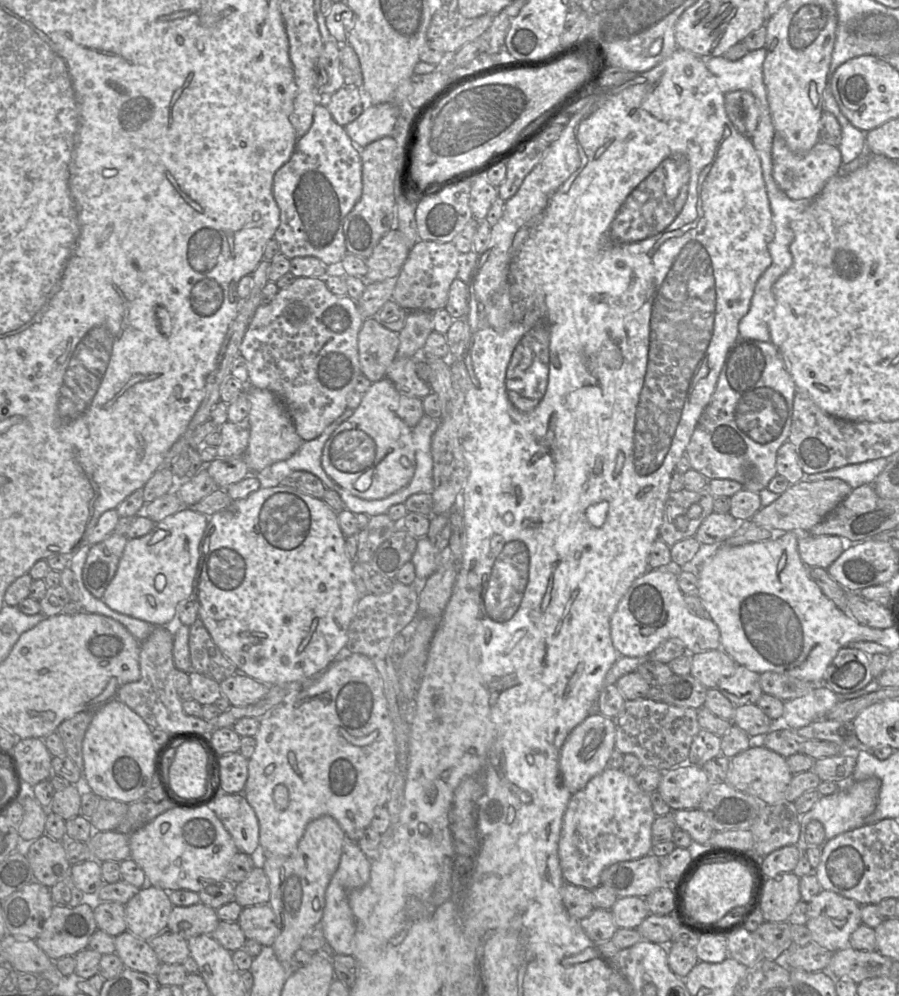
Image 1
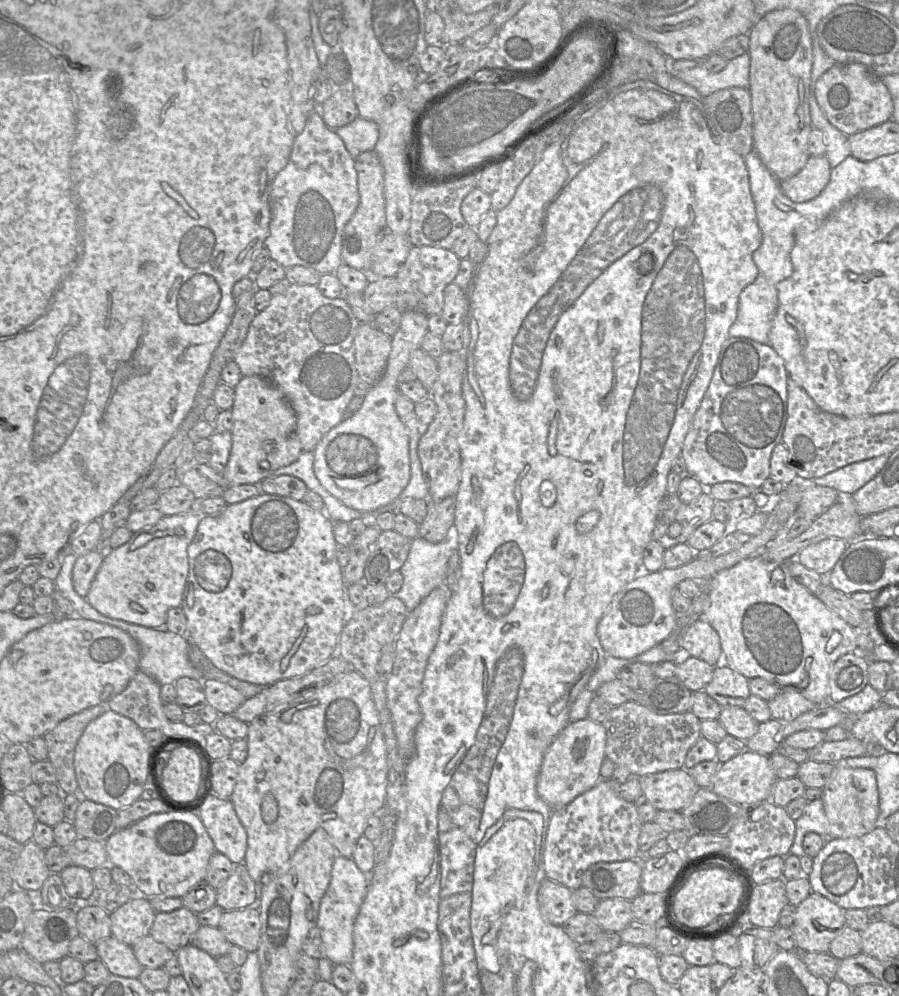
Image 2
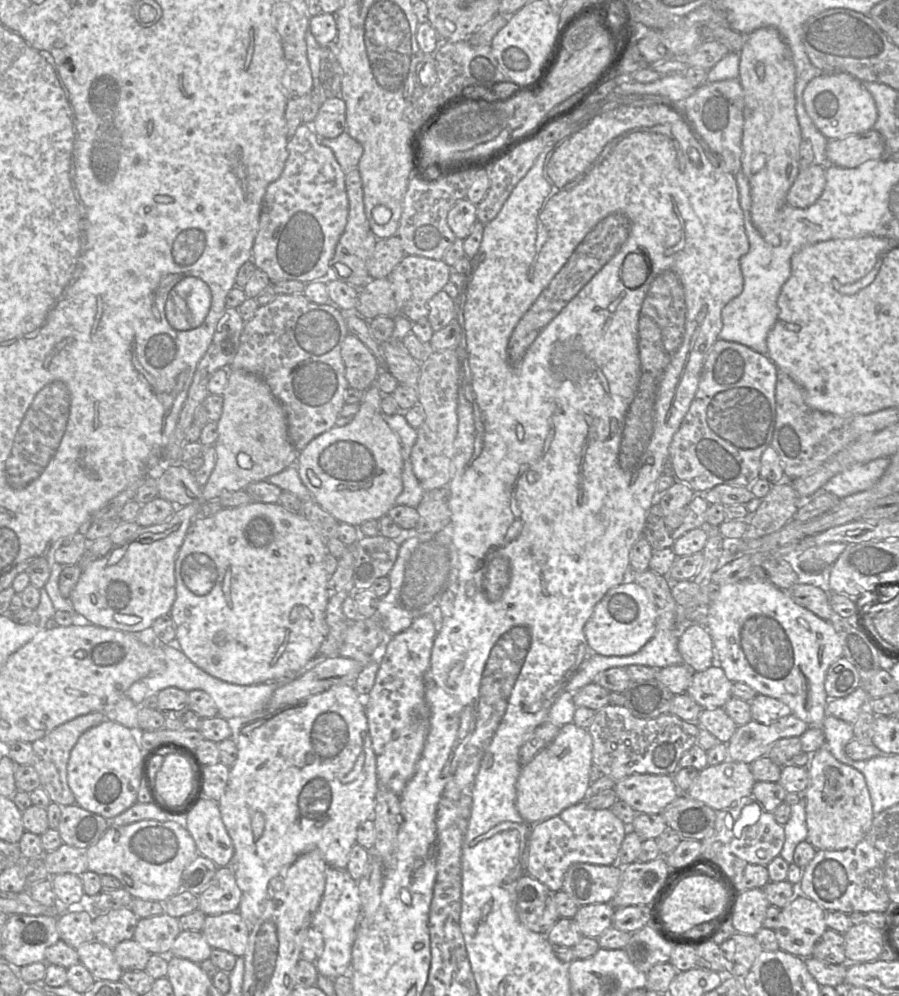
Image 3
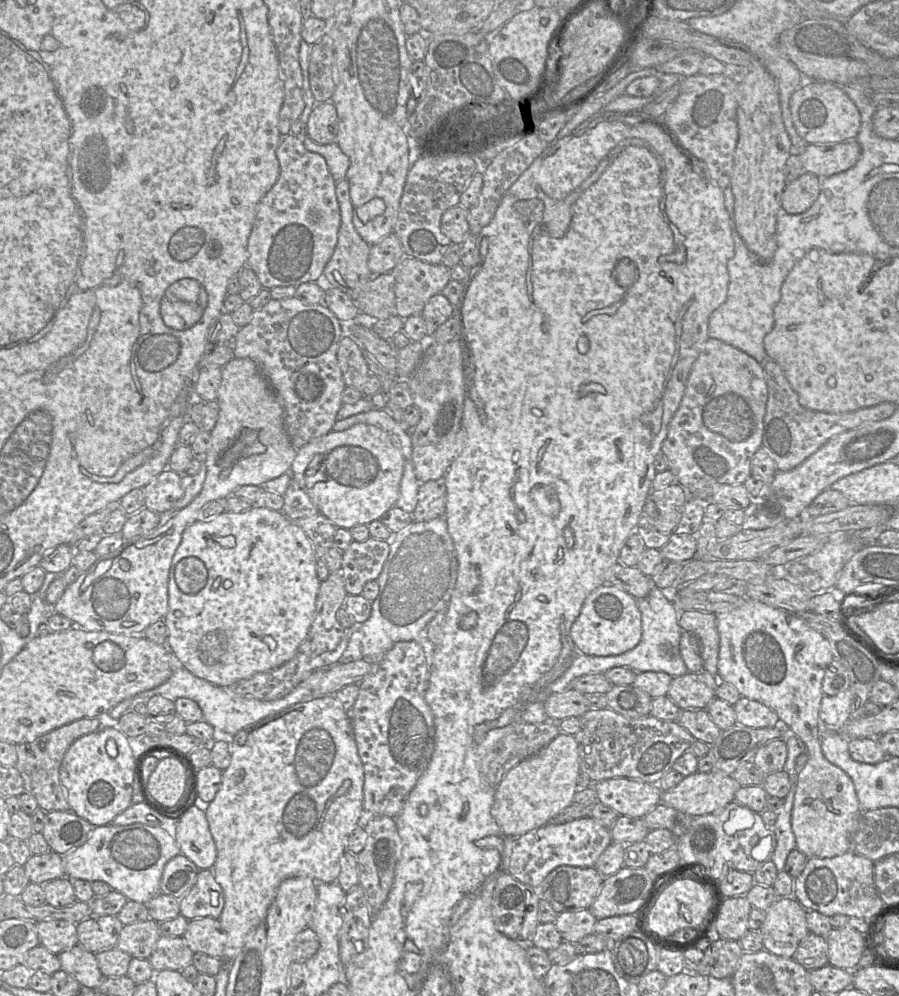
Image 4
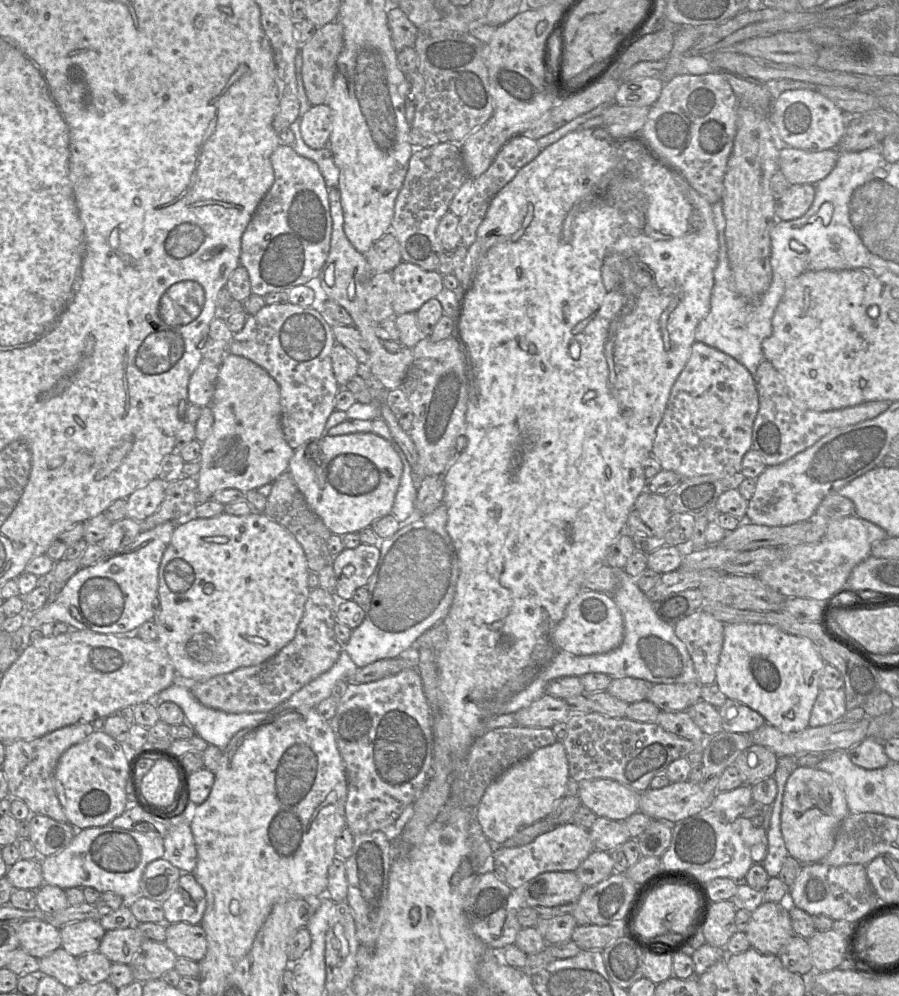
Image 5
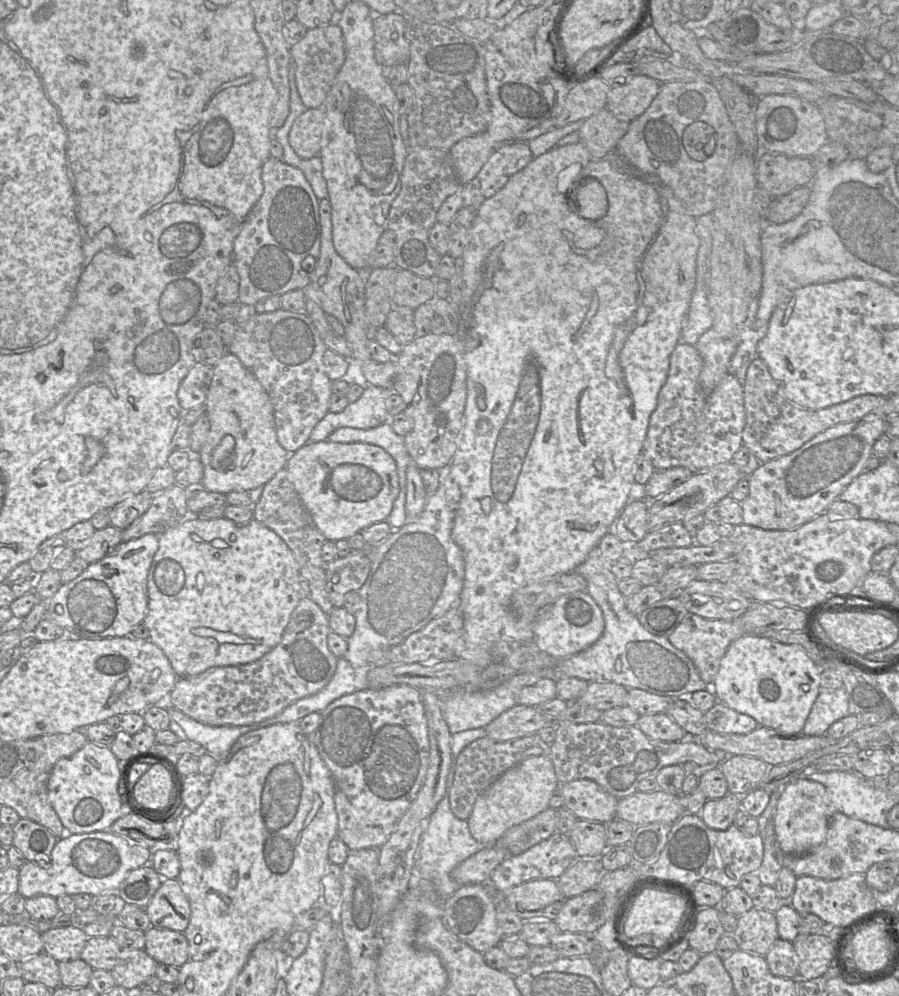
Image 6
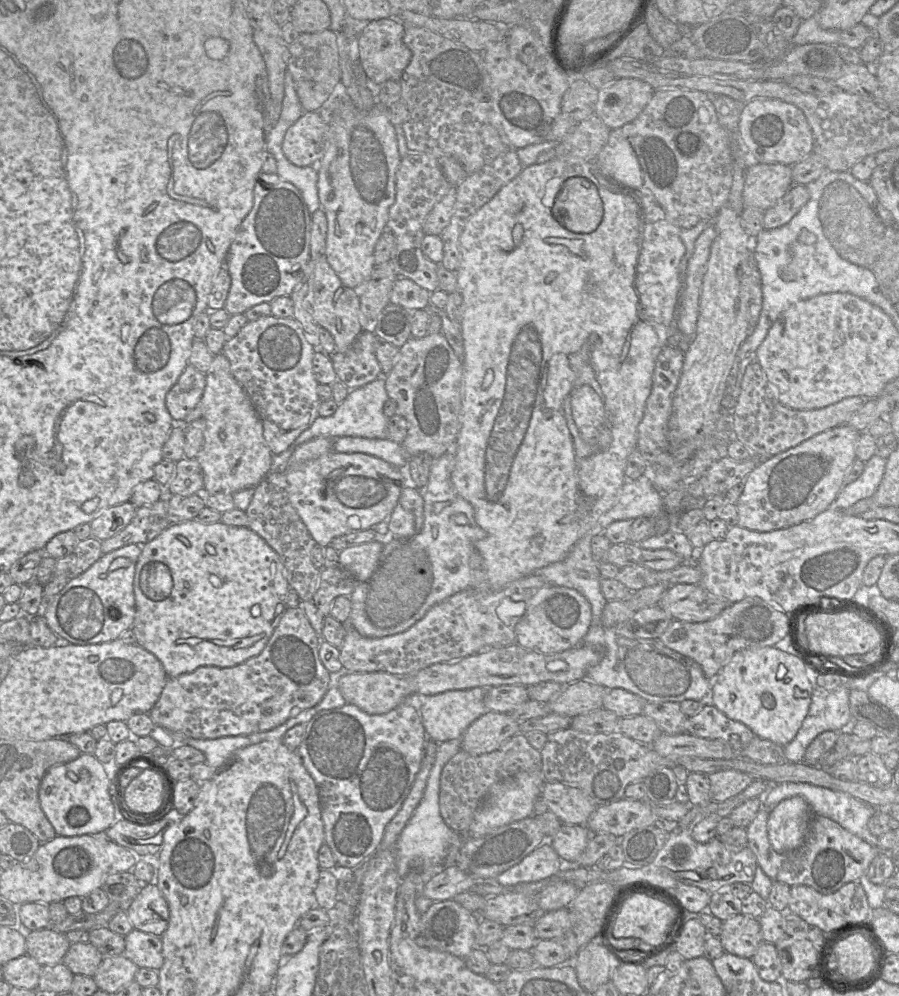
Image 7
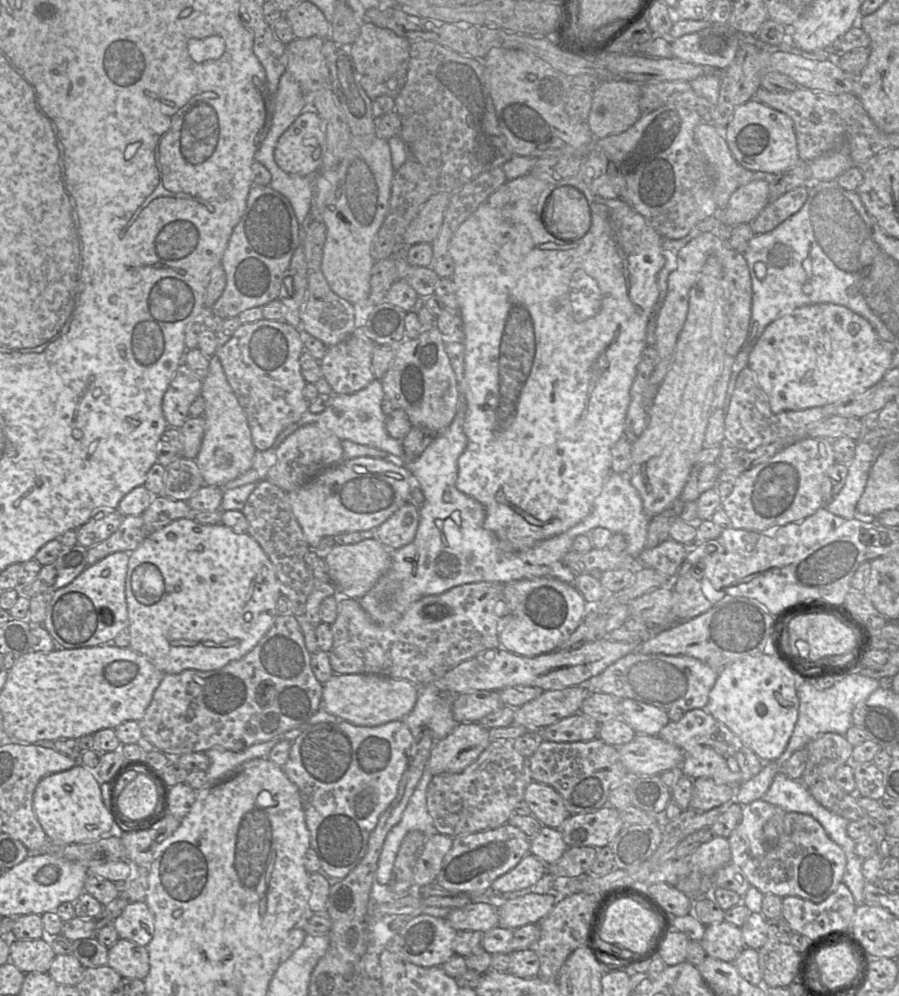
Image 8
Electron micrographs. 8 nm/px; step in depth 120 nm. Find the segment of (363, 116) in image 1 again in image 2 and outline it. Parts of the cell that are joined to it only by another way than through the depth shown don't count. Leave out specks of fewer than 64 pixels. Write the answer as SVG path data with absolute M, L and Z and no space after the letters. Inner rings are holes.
M361 117L356 118L346 126L333 130L342 139L347 151L353 158L363 152L374 150L379 138L378 125Z

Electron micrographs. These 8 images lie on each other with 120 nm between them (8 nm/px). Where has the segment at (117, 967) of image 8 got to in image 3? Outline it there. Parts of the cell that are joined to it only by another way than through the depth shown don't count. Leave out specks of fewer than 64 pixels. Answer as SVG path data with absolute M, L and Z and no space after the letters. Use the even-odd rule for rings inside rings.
M238 911L206 916L201 929L212 949L225 950L237 958L245 954L250 932Z

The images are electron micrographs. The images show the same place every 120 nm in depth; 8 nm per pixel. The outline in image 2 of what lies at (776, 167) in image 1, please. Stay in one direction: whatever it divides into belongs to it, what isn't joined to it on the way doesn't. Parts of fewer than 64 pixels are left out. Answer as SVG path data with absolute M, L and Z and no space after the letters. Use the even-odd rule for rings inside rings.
M825 155L809 157L806 165L795 176L780 183L785 195L796 203L818 197L830 182L832 168Z

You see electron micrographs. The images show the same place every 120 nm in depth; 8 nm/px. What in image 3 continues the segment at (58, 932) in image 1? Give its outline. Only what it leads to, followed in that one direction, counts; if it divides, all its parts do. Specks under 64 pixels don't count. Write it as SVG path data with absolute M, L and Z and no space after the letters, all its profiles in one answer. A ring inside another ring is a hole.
M11 915L3 930L3 961L15 969L44 962L46 950L60 940L58 916Z

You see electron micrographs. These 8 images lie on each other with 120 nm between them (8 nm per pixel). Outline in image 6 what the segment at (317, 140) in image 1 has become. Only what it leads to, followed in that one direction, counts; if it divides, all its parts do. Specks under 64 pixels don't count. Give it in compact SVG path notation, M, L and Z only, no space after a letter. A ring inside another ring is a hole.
M269 157L263 165L261 177L262 177L263 187L264 187L263 194L260 197L260 199L257 201L257 203L253 206L250 213L248 214L234 243L232 264L236 267L240 277L239 297L238 297L239 305L255 305L260 300L271 296L281 296L282 294L291 290L306 289L309 286L309 283L312 279L312 272L305 271L302 268L302 262L308 256L313 256L315 258L318 258L320 254L321 226L320 226L320 219L319 219L319 200L315 196L312 187L307 181L304 173L300 169L286 164L281 159L275 159Z

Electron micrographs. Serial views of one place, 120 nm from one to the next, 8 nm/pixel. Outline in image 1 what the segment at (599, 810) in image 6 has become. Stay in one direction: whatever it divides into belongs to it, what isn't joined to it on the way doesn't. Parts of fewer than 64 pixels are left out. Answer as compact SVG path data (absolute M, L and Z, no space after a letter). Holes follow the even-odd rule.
M688 762L661 772L657 792L672 811L698 808L711 786L702 767Z

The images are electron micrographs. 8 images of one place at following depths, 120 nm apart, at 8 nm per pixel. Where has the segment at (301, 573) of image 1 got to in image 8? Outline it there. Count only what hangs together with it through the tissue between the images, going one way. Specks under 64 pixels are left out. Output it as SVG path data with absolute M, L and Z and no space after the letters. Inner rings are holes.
M192 517L181 518L163 528L149 533L147 538L129 554L128 570L125 580L125 596L128 610L130 648L148 658L164 674L178 674L184 670L217 670L231 661L249 653L270 630L278 617L277 600L281 595L276 568L261 546L248 533L236 533L231 528L218 524L200 524Z

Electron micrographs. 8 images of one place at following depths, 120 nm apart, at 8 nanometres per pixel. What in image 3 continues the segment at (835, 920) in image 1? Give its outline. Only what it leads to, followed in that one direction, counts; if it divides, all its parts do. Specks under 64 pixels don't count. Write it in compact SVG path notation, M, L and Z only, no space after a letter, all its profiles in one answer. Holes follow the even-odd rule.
M799 893L781 909L775 929L780 950L808 958L822 934L828 929L826 910L815 901Z

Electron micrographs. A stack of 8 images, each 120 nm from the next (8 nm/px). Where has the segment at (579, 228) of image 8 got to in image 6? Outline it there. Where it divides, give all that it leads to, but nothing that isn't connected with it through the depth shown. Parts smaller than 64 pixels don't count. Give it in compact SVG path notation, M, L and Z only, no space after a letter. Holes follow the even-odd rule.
M588 178L575 187L573 199L567 196L569 207L580 217L587 220L598 220L608 210L608 198L602 184L595 178Z

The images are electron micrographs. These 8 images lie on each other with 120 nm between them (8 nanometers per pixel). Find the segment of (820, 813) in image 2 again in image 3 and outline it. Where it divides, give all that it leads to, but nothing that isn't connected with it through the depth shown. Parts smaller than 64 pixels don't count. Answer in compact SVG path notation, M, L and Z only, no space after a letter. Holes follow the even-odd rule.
M804 798L791 806L791 816L784 824L784 832L785 842L779 856L790 864L793 863L795 848L800 842L805 841L808 835Z

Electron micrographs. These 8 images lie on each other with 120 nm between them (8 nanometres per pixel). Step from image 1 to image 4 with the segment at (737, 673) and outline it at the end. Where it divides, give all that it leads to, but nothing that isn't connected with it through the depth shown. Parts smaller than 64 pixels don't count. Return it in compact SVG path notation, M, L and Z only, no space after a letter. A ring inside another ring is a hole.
M705 670L688 672L673 677L666 696L681 709L706 709L716 698L719 683L717 676Z

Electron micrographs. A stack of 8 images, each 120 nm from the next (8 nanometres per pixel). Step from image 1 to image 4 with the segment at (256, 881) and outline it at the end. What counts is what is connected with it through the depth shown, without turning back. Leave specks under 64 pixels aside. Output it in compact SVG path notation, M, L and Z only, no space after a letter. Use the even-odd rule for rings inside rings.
M200 870L193 887L180 899L180 915L188 920L218 919L224 907L224 892L210 870Z

